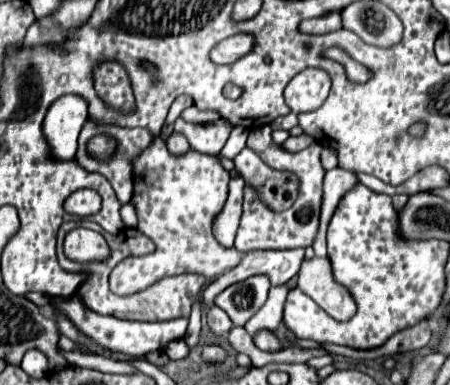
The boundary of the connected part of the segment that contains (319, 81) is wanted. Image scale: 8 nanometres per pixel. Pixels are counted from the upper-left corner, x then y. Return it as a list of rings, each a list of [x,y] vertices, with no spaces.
[[[303,69],[299,75],[291,79],[285,89],[285,103],[291,107],[291,113],[276,118],[270,126],[273,130],[284,129],[290,131],[298,125],[298,113],[317,109],[329,95],[331,79],[323,69]]]

